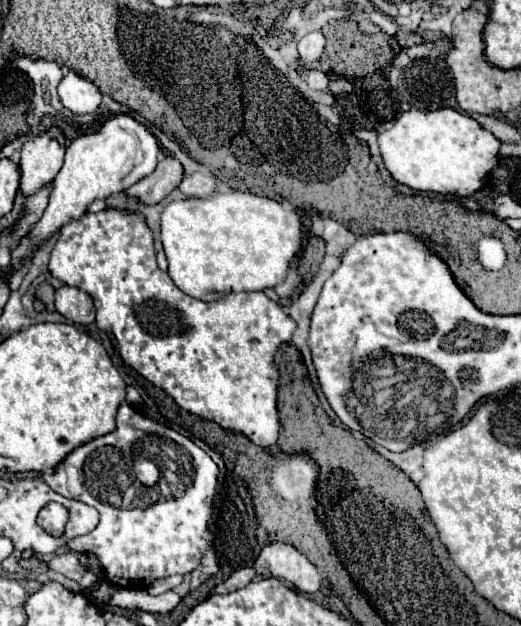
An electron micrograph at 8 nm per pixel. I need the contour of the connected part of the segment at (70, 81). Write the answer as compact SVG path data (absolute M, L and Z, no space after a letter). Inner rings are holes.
M66 72L58 86L58 96L64 108L68 108L76 116L96 112L102 100L100 90L90 80L84 80L76 72Z

